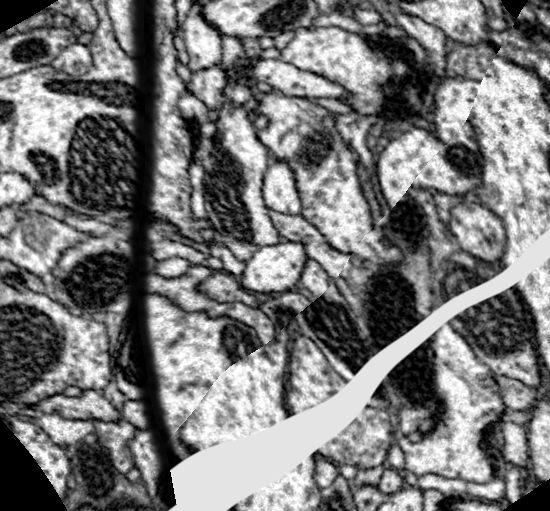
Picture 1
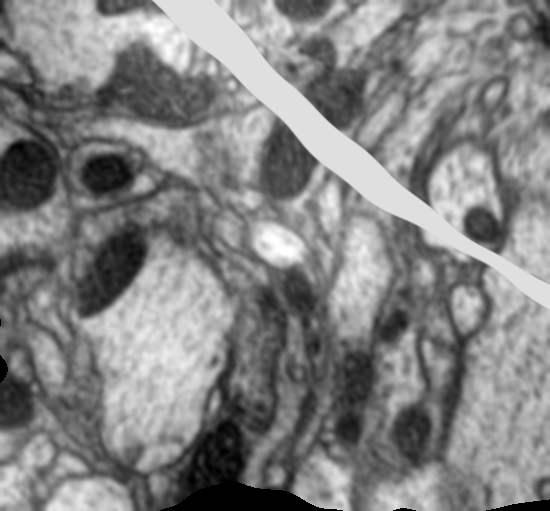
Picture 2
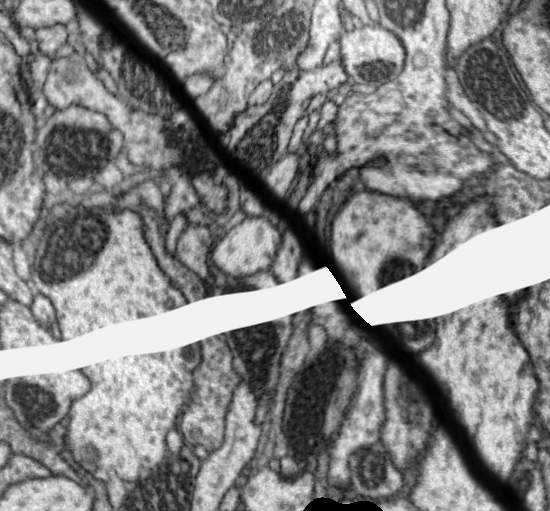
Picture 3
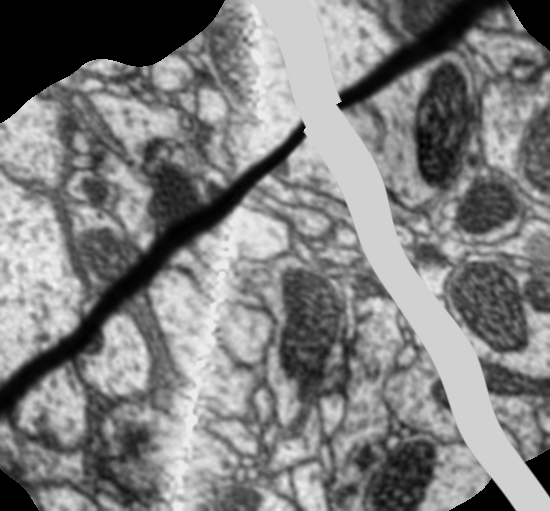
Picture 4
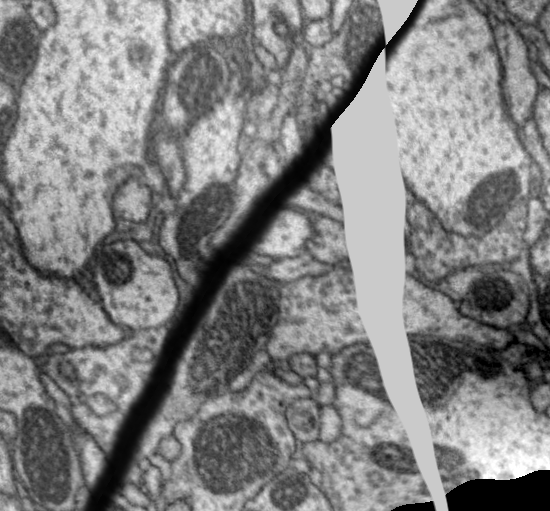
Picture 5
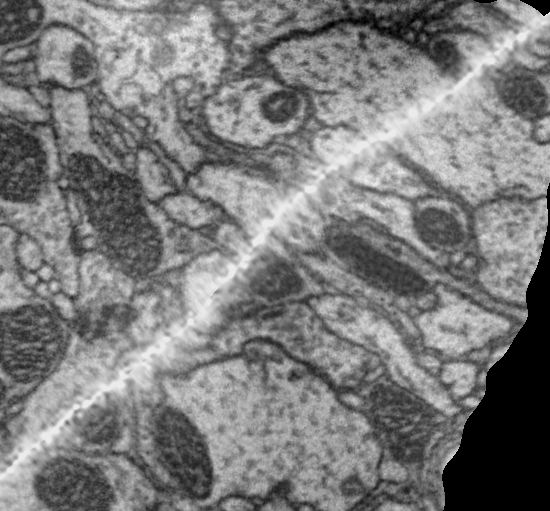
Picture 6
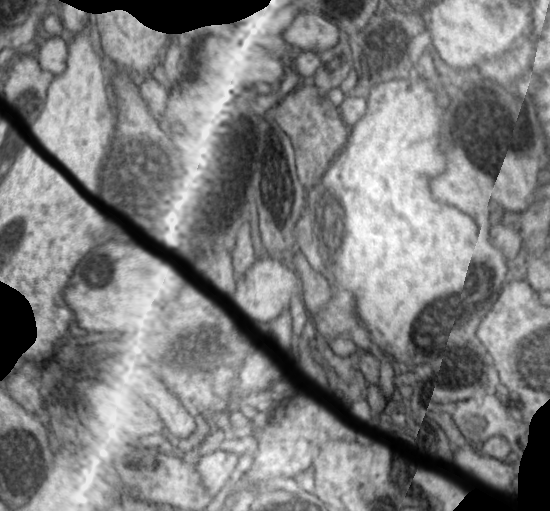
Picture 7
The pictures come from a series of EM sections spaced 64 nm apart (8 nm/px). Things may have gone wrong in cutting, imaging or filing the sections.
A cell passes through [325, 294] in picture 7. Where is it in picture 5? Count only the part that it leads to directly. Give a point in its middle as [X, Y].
[333, 244]

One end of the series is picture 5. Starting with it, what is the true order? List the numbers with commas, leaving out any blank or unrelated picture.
5, 2, 6, 3, 4, 1, 7

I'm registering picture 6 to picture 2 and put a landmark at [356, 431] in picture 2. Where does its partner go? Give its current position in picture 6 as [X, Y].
[415, 278]

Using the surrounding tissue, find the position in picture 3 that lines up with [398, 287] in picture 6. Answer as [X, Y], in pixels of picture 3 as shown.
[293, 439]

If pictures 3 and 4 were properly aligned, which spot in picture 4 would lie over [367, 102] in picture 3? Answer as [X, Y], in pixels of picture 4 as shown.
[215, 464]

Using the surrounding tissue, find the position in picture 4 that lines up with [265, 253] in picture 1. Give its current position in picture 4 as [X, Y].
[260, 254]

